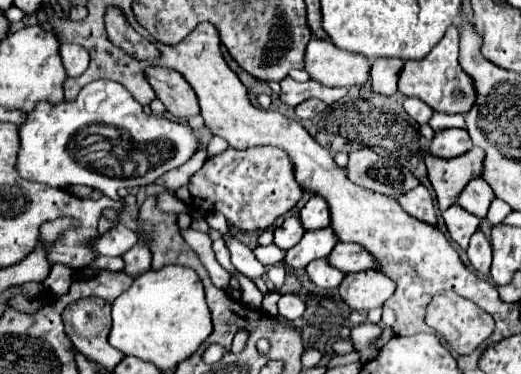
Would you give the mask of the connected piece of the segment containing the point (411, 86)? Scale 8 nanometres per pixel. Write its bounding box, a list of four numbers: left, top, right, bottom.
[399,26,475,114]

